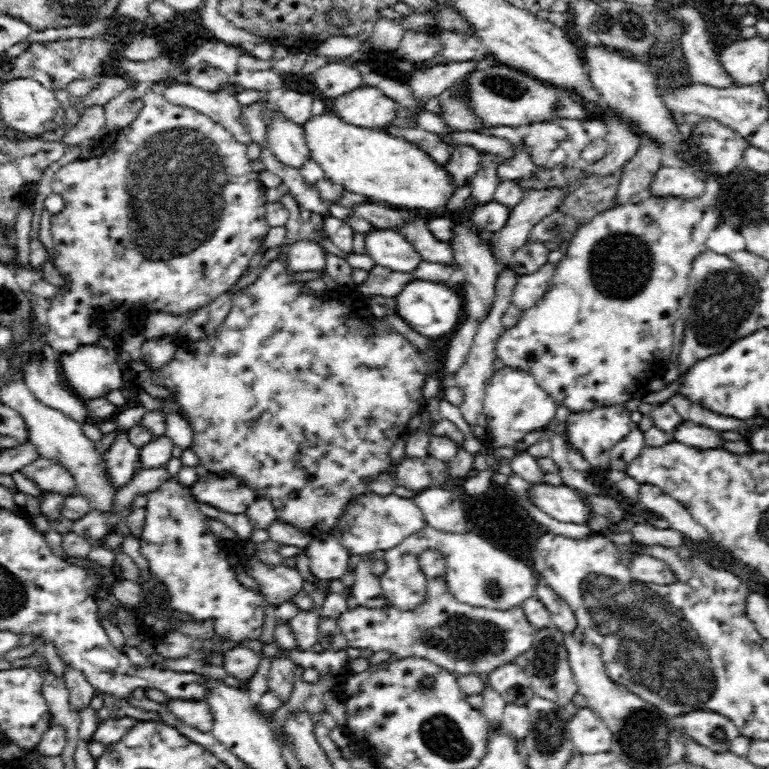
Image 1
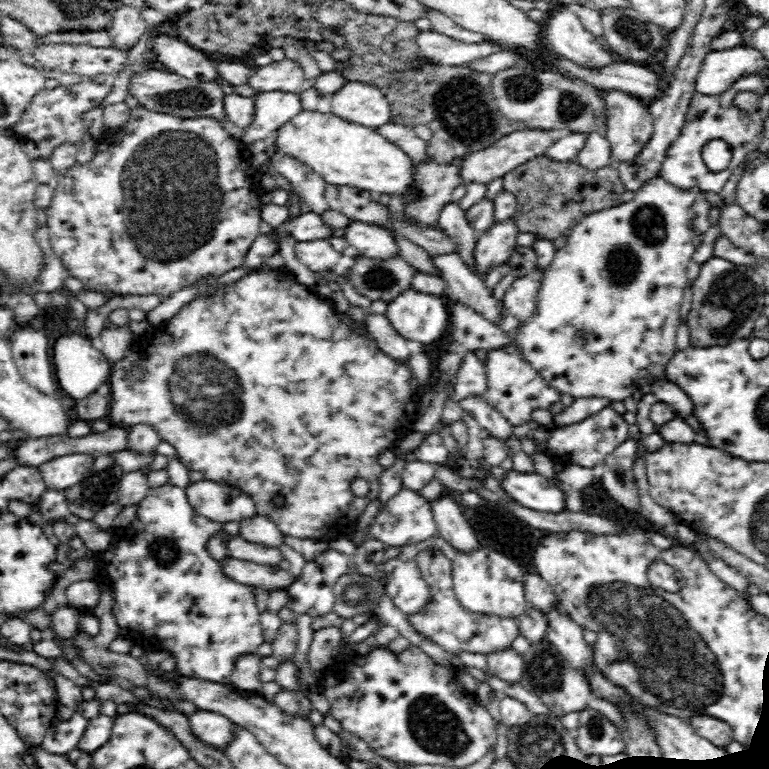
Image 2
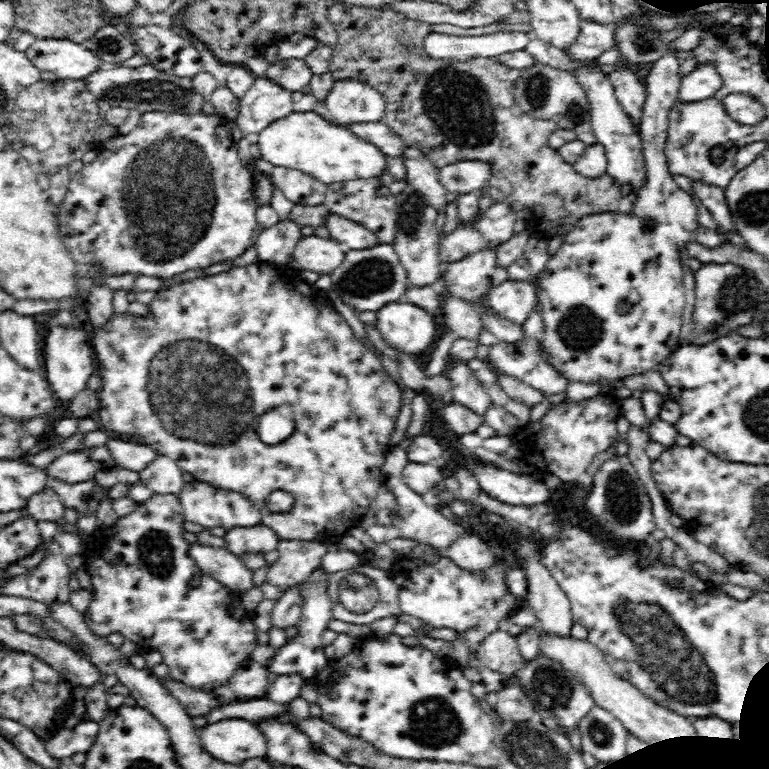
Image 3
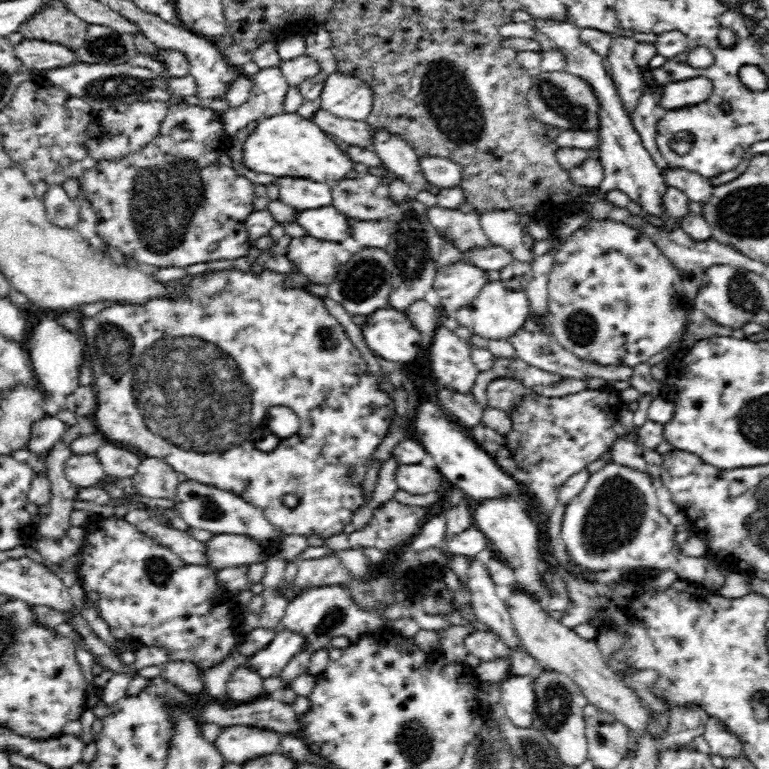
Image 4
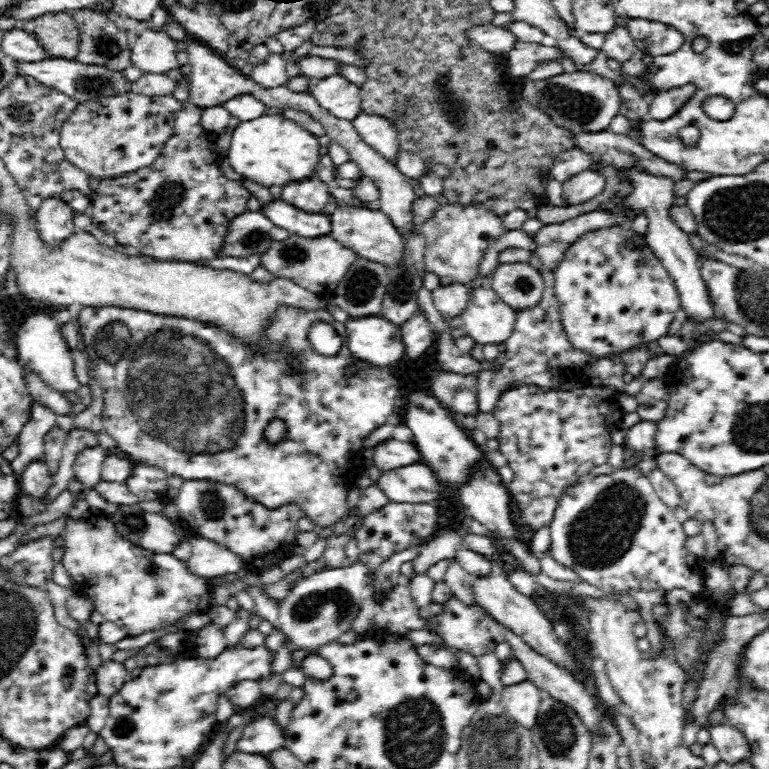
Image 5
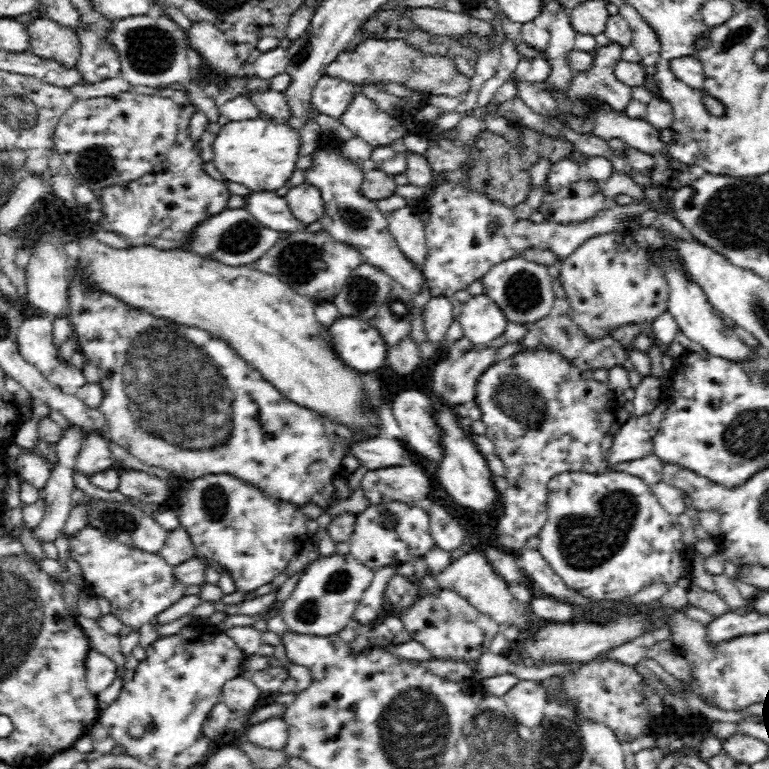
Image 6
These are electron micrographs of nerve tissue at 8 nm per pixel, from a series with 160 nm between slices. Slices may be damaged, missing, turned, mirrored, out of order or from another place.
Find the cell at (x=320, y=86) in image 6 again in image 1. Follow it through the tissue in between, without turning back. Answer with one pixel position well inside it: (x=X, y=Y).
(x=370, y=108)

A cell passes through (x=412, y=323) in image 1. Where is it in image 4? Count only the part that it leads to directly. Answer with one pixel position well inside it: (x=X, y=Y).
(x=389, y=334)

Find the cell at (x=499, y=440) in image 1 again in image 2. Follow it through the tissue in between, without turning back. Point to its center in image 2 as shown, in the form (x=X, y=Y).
(x=515, y=389)

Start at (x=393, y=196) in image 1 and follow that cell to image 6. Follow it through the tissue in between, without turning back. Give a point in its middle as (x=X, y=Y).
(x=262, y=154)

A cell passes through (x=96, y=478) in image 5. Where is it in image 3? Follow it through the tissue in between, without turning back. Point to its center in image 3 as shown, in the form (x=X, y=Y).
(x=77, y=468)

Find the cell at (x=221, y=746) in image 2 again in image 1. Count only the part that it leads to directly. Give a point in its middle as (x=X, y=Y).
(x=198, y=714)

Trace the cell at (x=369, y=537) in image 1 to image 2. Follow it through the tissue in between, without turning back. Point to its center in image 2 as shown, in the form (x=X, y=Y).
(x=407, y=519)

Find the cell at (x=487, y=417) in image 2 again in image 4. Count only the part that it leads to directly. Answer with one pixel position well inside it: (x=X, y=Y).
(x=451, y=358)

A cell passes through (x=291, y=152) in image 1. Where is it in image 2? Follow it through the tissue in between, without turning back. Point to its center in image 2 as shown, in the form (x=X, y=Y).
(x=306, y=184)

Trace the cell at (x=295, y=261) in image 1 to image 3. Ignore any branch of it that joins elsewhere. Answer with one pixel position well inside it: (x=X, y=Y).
(x=316, y=254)

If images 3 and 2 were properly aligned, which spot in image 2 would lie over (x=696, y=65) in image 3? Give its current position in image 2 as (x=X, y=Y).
(x=696, y=65)

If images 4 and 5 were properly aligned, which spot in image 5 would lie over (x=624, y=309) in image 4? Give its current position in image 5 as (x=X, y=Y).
(x=624, y=309)

